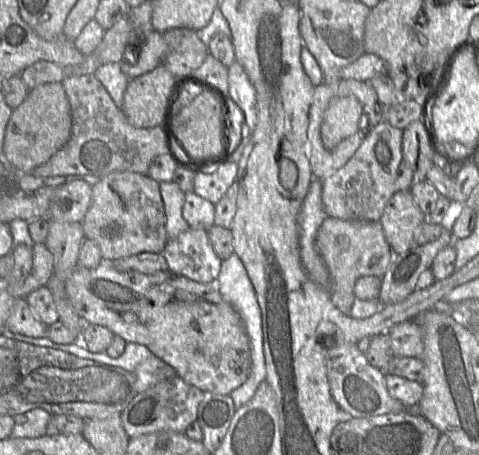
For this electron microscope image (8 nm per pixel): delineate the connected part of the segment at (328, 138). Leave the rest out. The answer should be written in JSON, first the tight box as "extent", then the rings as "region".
{"extent":[321,95,362,149],"region":[[[335,95],[323,115],[321,140],[326,149],[333,149],[359,128],[362,105],[353,95]]]}

